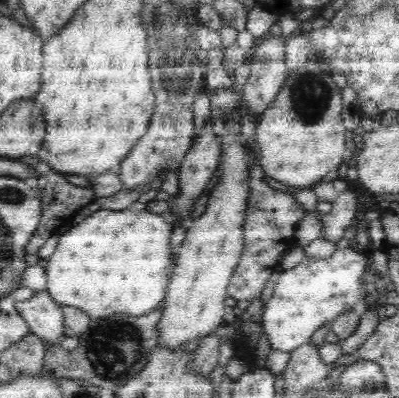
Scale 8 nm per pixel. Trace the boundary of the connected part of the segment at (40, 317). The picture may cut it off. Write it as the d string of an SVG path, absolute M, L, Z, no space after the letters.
M46 292L38 294L30 300L16 302L16 310L31 332L42 338L46 345L59 345L65 338L65 316L61 305L57 305Z

